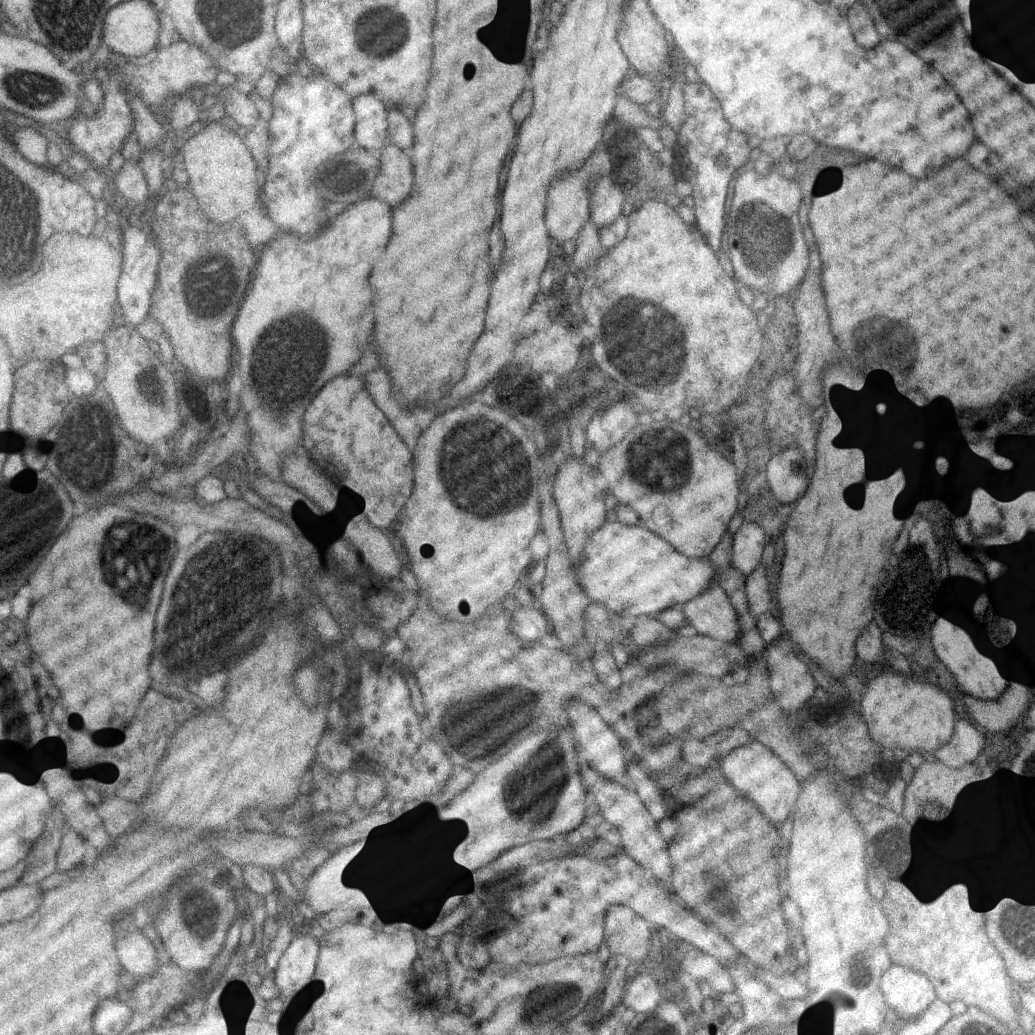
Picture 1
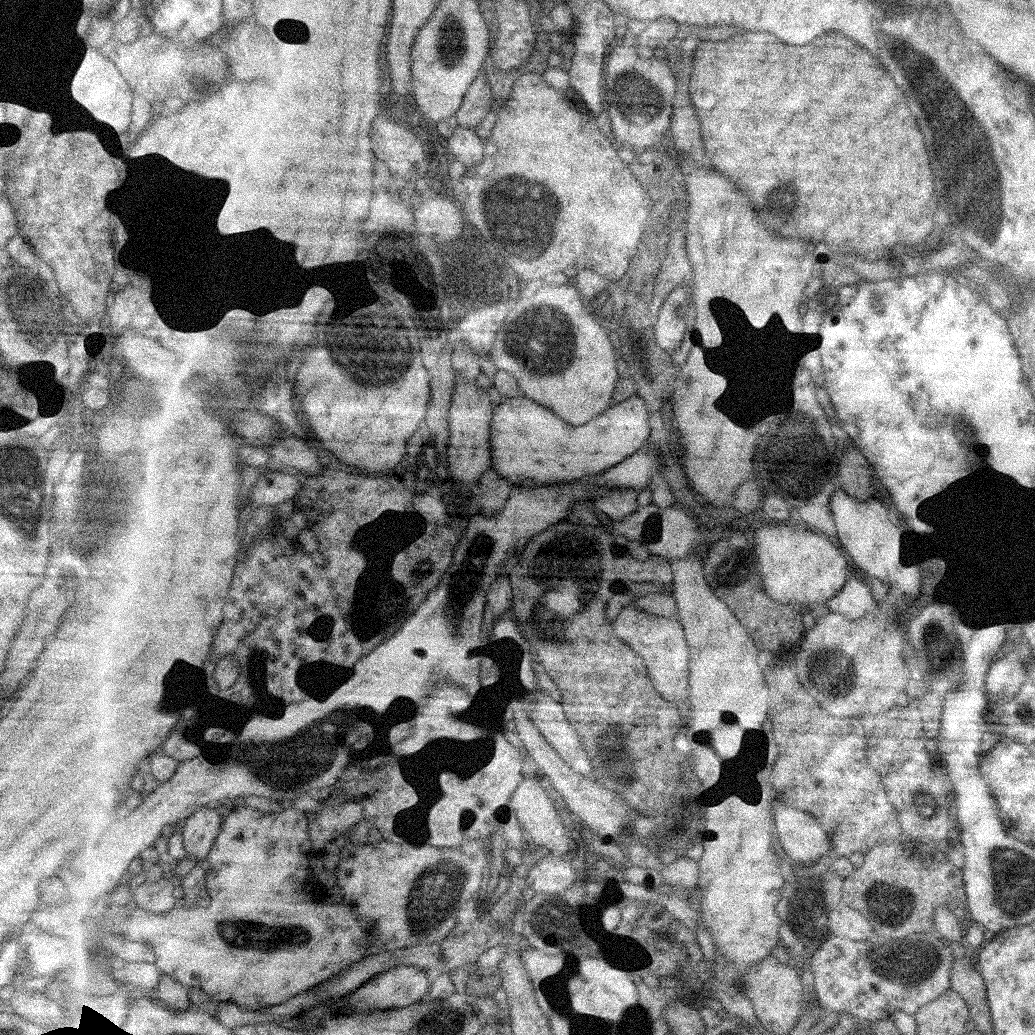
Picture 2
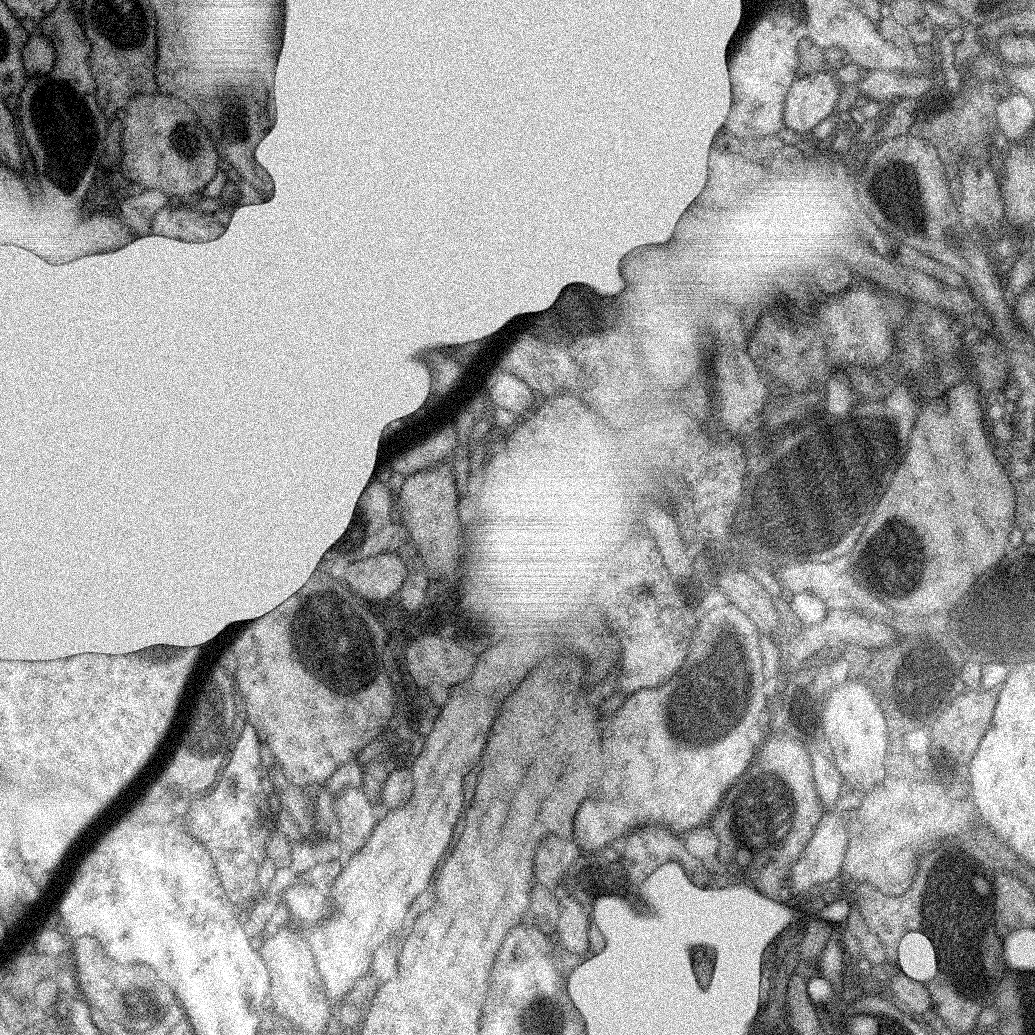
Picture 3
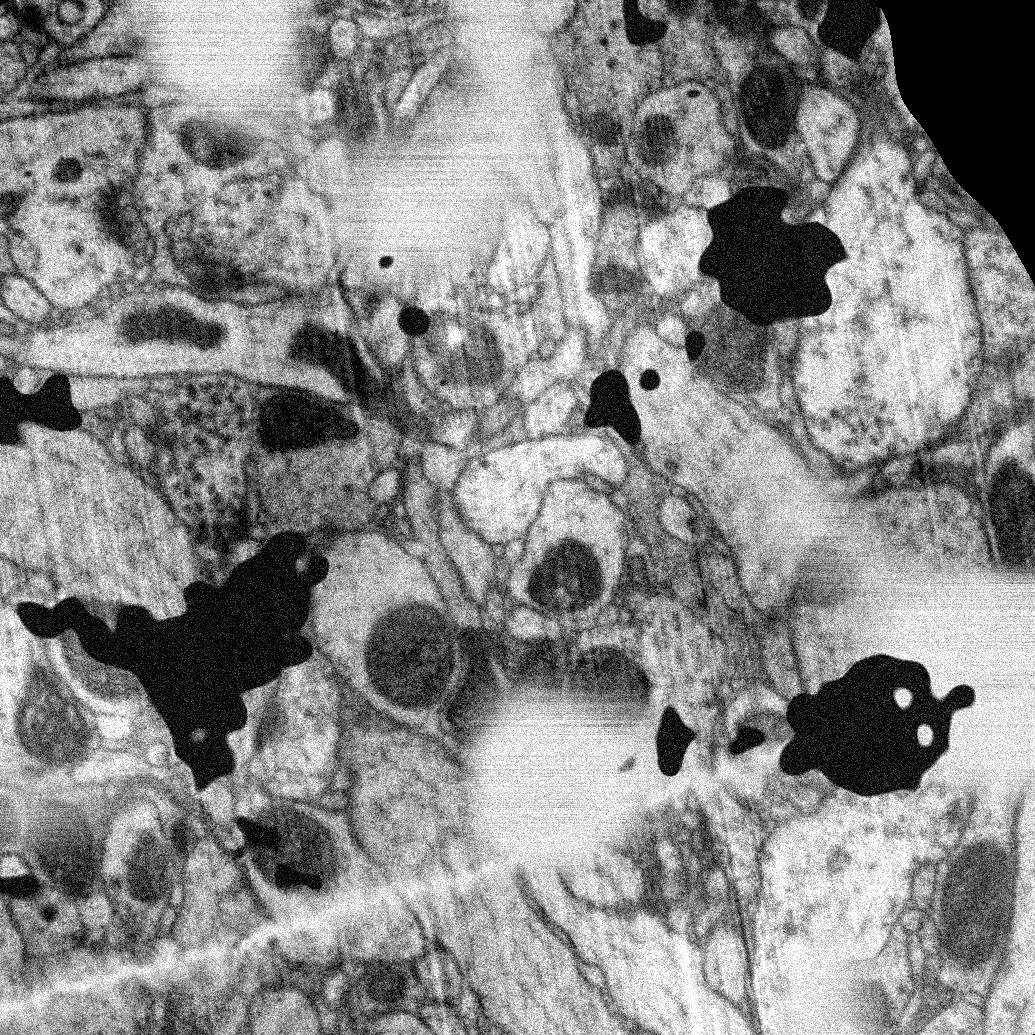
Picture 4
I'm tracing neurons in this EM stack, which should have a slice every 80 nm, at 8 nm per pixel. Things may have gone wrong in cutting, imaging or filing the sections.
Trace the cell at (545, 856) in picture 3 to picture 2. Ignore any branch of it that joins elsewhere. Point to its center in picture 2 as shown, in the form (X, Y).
(249, 49)

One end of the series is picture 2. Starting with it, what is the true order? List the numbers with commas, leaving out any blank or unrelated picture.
2, 4, 1, 3

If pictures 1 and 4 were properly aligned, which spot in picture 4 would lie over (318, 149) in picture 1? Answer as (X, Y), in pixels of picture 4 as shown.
(383, 1021)

